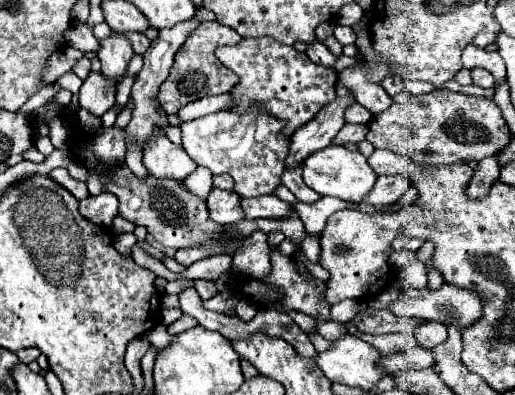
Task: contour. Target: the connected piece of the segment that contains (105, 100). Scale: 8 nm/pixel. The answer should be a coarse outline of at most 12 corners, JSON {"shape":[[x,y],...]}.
{"shape":[[91,72],[79,90],[79,106],[103,116],[115,106],[105,74]]}

